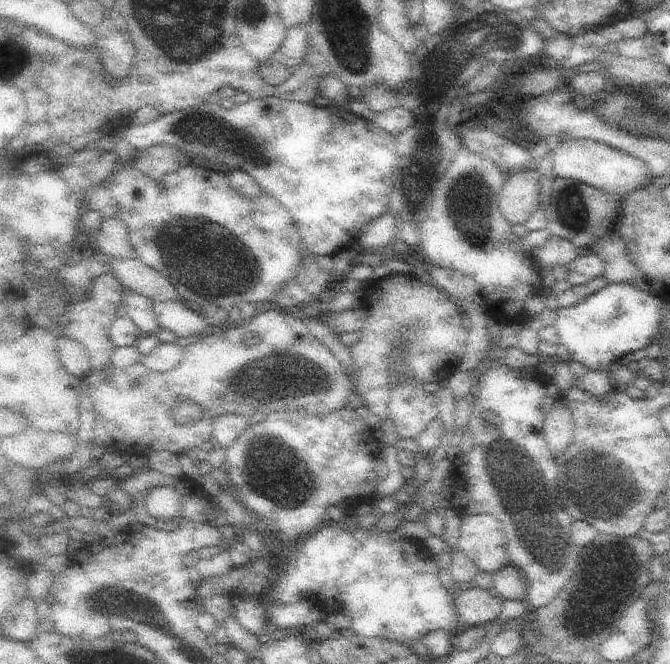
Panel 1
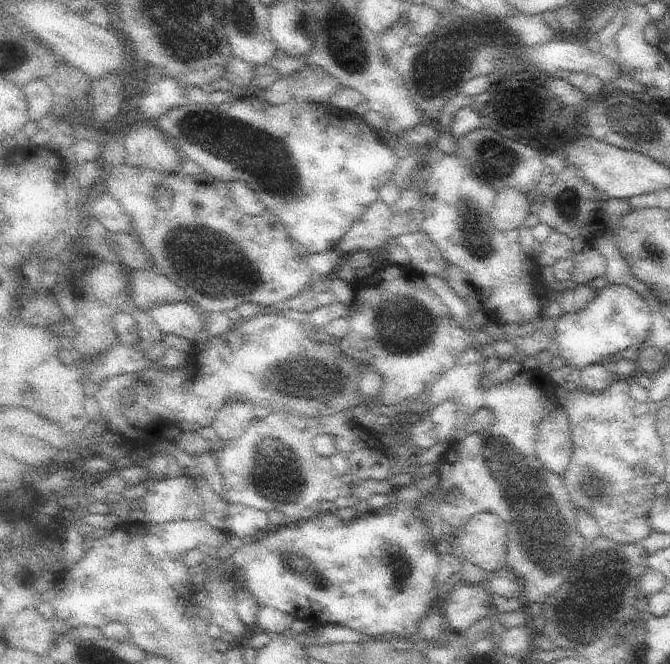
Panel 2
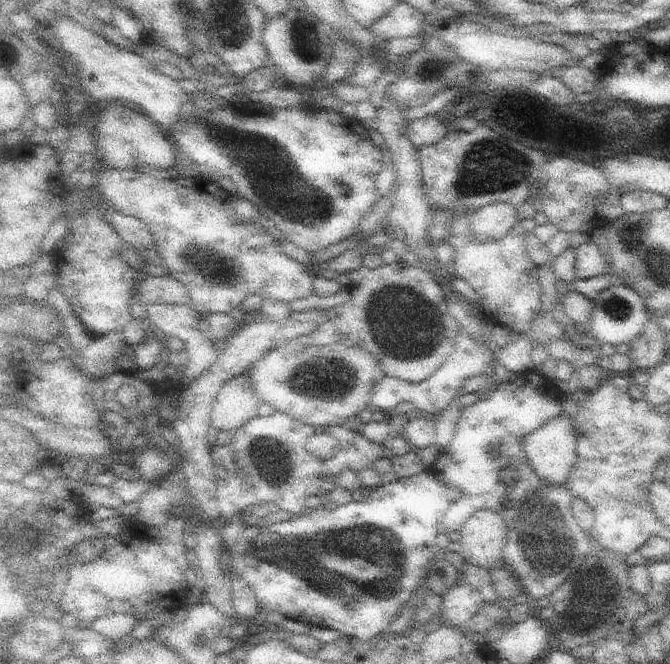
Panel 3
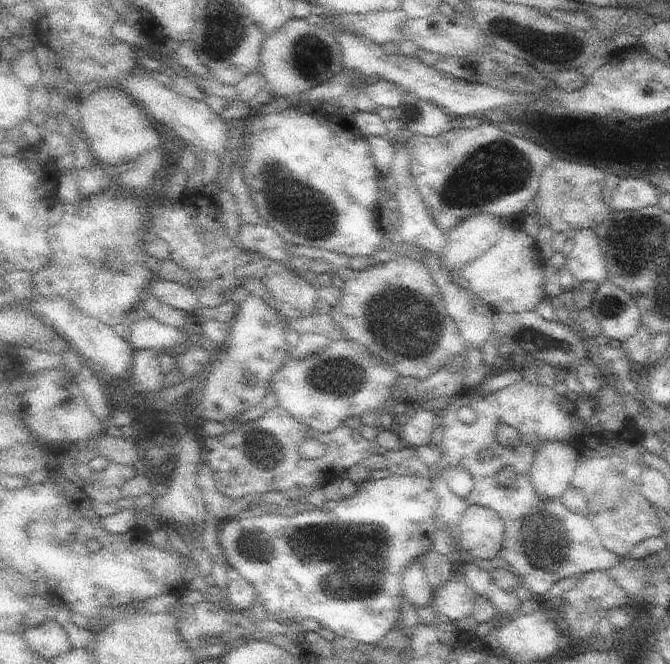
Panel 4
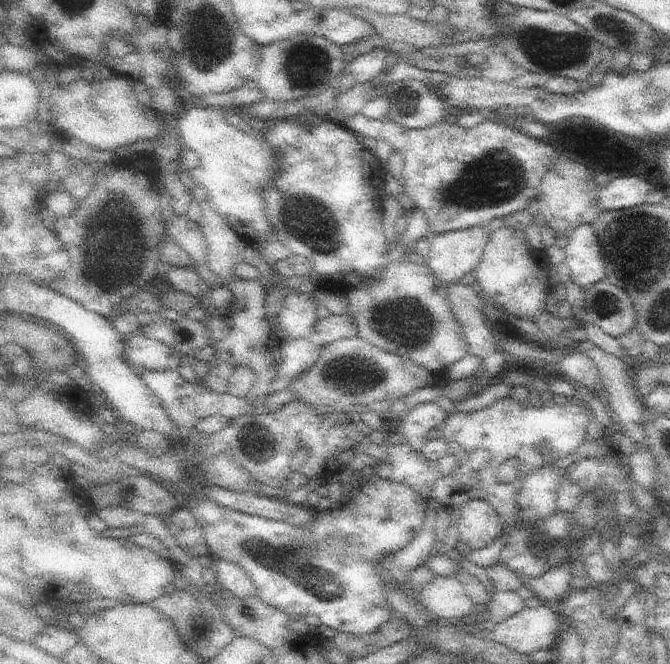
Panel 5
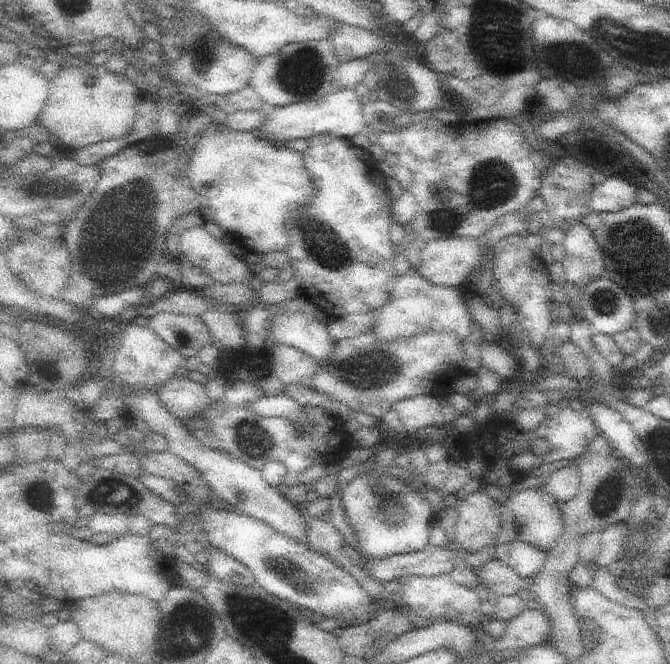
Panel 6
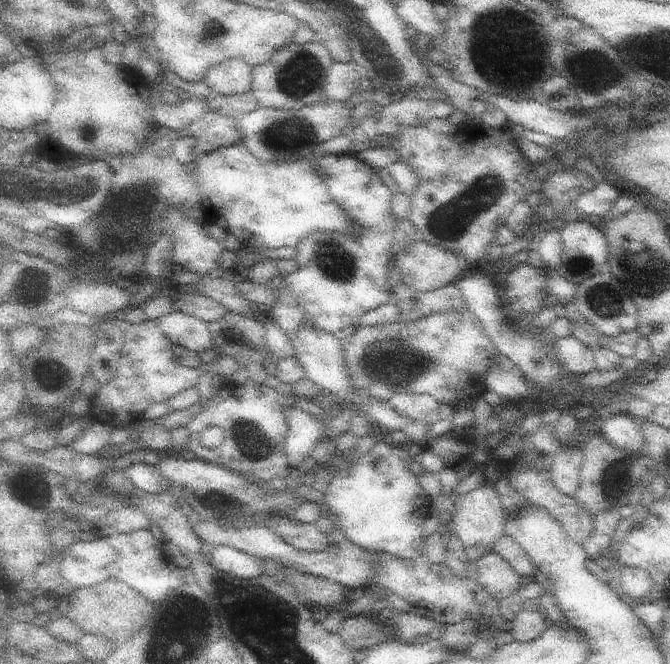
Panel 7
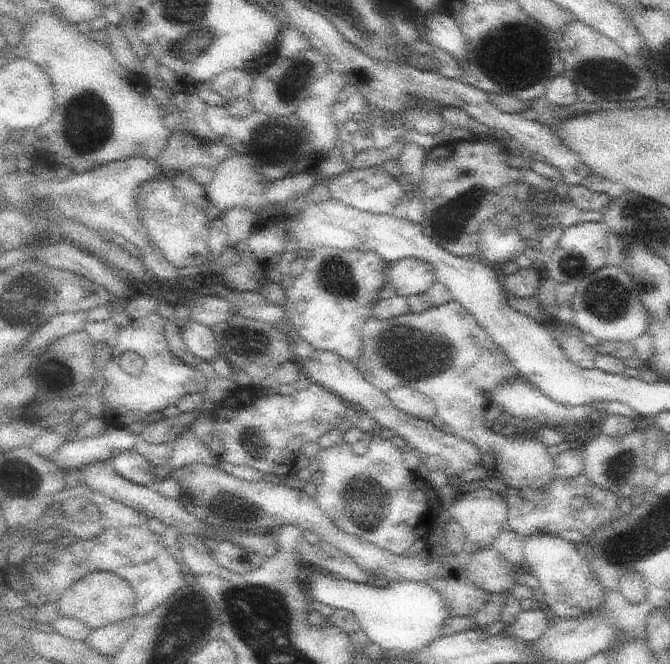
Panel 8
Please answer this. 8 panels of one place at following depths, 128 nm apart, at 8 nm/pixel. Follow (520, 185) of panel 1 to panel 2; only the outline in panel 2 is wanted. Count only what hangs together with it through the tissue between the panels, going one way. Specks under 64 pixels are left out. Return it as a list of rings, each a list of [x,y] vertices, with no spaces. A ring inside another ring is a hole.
[[[516,187],[503,188],[495,196],[493,206],[488,211],[493,225],[503,231],[518,231],[531,213],[530,203],[535,196]]]

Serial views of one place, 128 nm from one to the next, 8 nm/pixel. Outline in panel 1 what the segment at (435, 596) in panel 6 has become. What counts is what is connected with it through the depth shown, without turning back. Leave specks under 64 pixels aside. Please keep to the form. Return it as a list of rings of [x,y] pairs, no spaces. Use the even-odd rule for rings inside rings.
[[[476,585],[460,588],[455,594],[456,612],[465,628],[491,622],[502,612],[503,599],[492,596],[489,589]]]

